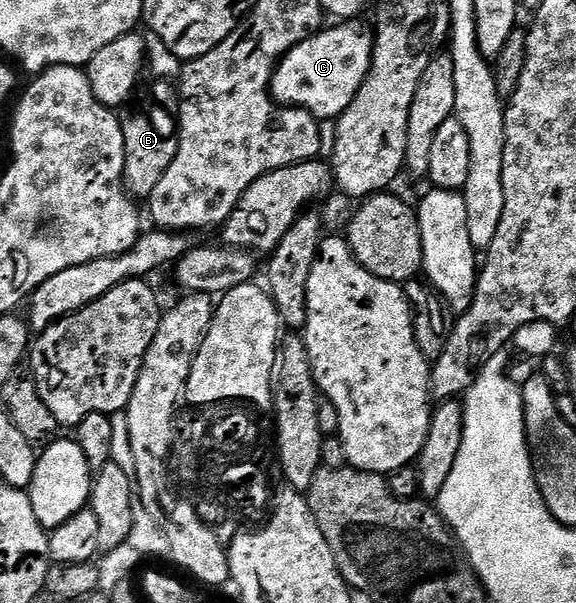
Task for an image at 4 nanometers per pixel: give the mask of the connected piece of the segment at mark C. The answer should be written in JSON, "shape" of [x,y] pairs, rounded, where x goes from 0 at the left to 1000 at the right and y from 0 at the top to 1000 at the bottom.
{"shape":[[[589,36],[583,46],[563,45],[533,66],[526,66],[509,83],[491,91],[470,124],[469,156],[486,176],[526,179],[549,199],[580,201],[613,169],[627,136],[644,114],[644,75],[648,60],[642,51],[628,53],[615,46],[615,38]]]}

